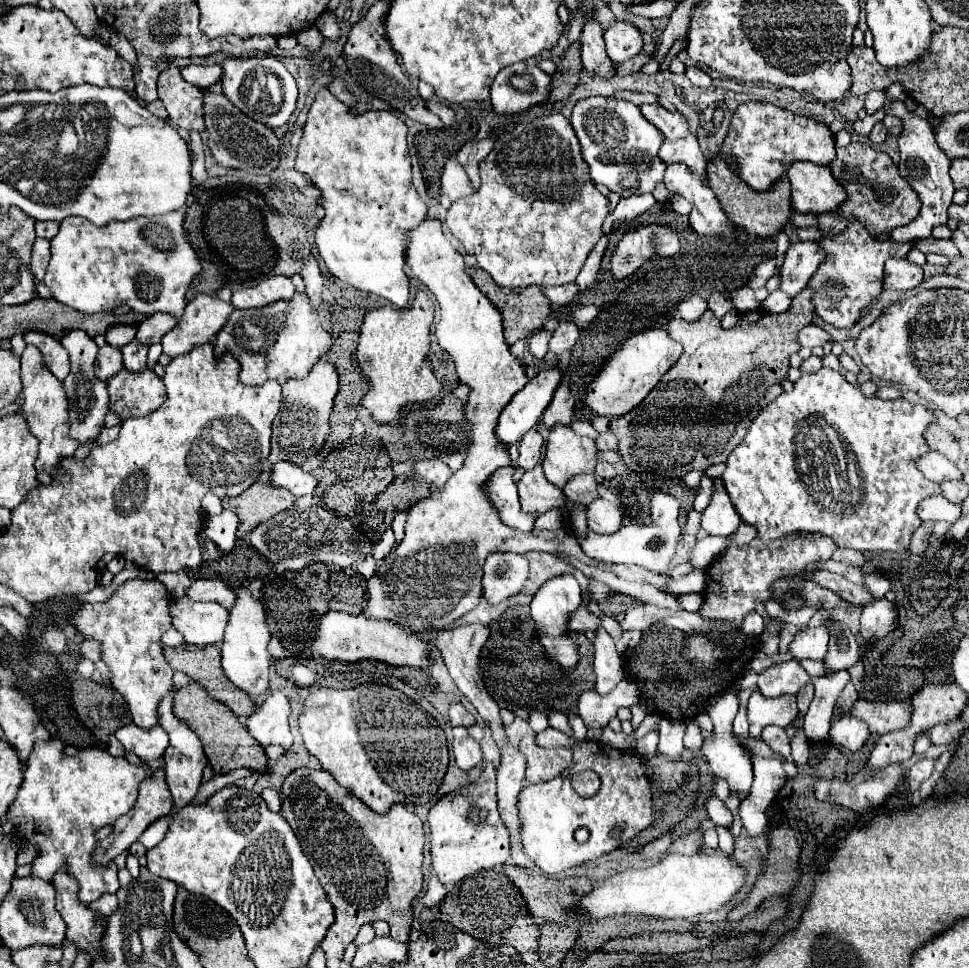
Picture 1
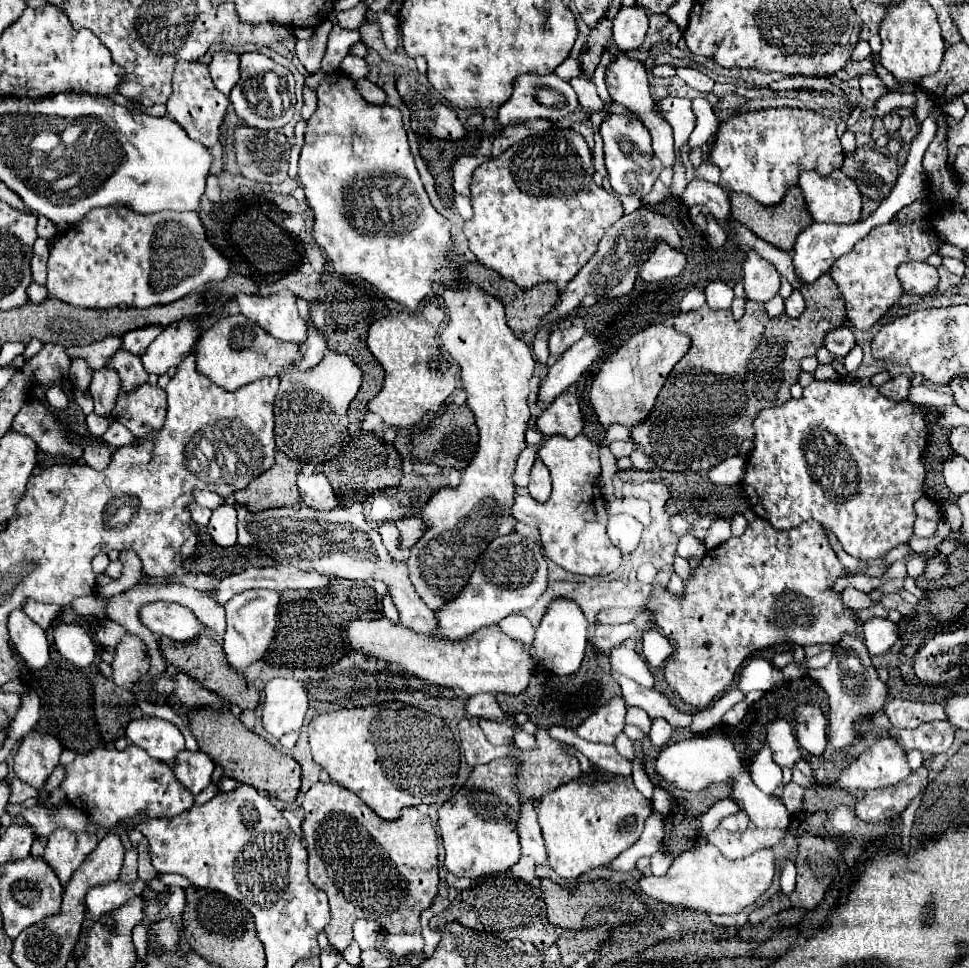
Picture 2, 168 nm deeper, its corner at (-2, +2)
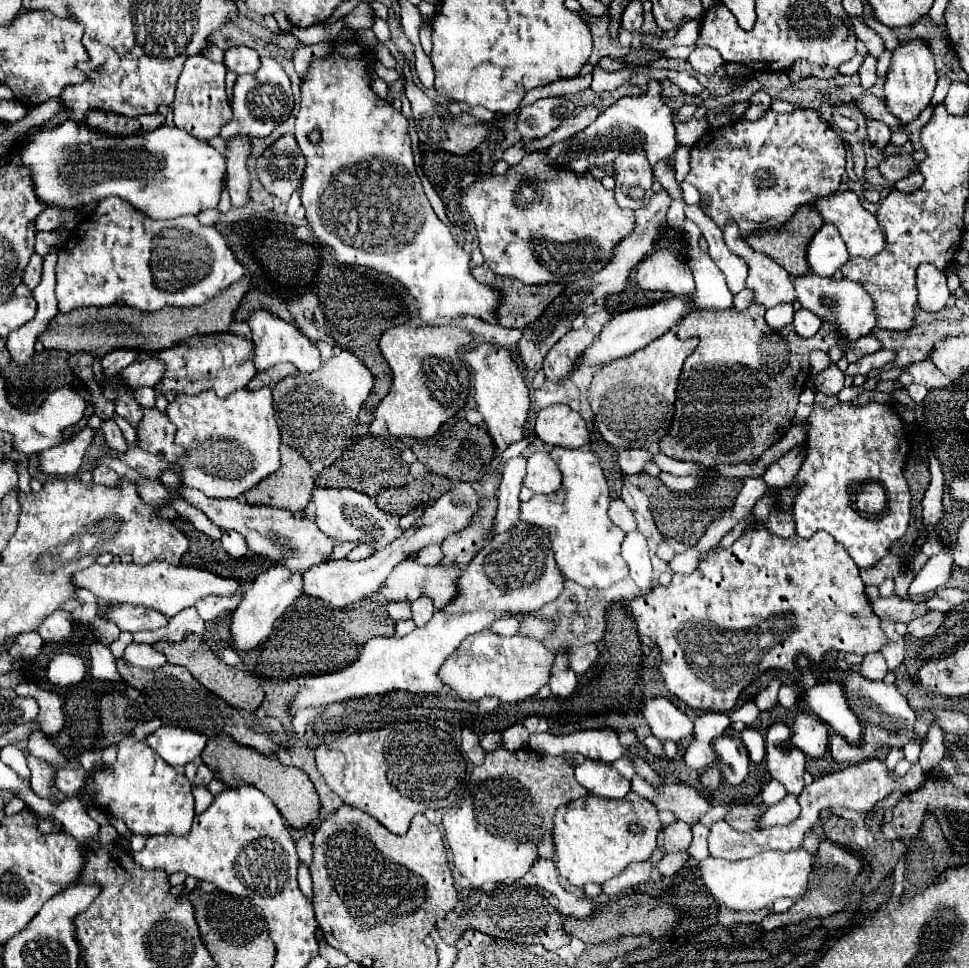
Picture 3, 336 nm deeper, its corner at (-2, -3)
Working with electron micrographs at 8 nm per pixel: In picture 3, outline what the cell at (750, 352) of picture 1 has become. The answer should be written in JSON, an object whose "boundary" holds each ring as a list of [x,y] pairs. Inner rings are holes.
{"boundary":[[[750,305],[748,309],[744,309],[742,313],[736,311],[736,309],[726,309],[726,311],[702,311],[702,309],[696,309],[692,313],[688,313],[686,317],[682,317],[682,321],[678,321],[678,337],[680,339],[688,339],[688,337],[698,337],[700,343],[696,347],[696,351],[686,359],[684,367],[682,367],[682,373],[680,373],[680,381],[678,381],[678,397],[676,397],[676,403],[674,403],[674,417],[672,417],[672,423],[670,423],[670,429],[668,433],[660,439],[658,443],[658,449],[668,455],[668,457],[674,457],[674,459],[682,459],[682,461],[698,461],[698,463],[706,463],[706,465],[714,465],[714,463],[742,463],[742,461],[754,461],[756,457],[760,457],[760,453],[764,449],[768,449],[774,439],[776,439],[776,431],[778,429],[788,429],[790,427],[790,421],[796,413],[796,407],[798,407],[798,395],[802,393],[806,381],[808,381],[808,375],[810,375],[810,353],[814,349],[820,349],[820,351],[830,351],[830,347],[834,347],[838,341],[840,341],[840,329],[834,325],[834,323],[828,323],[828,321],[822,321],[822,327],[818,329],[818,333],[814,337],[810,337],[808,341],[804,337],[800,337],[794,327],[792,329],[768,329],[768,325],[764,323],[764,313],[766,309],[762,309],[762,305]]]}

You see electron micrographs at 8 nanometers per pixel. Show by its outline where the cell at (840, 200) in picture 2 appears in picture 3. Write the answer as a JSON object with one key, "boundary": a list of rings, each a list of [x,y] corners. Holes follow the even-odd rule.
{"boundary":[[[852,189],[838,191],[838,193],[830,195],[830,197],[818,197],[814,201],[814,205],[816,205],[818,213],[822,215],[824,223],[836,225],[836,229],[842,233],[842,239],[844,239],[846,247],[850,249],[850,255],[874,257],[884,249],[884,237],[882,237],[882,231],[880,231],[880,225],[878,225],[876,217],[862,207],[860,197]]]}

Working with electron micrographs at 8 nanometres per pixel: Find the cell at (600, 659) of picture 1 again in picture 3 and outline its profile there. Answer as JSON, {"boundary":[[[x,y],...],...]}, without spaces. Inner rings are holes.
{"boundary":[[[666,697],[642,699],[642,715],[658,739],[680,741],[692,735],[692,721]]]}

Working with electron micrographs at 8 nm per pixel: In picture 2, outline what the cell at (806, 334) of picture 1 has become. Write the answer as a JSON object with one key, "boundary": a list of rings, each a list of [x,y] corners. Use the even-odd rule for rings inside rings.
{"boundary":[[[840,326],[840,328],[832,330],[832,332],[828,332],[828,336],[826,336],[826,340],[824,340],[824,346],[826,346],[836,358],[842,360],[842,358],[856,346],[856,338],[854,338],[854,334],[852,334],[846,326]]]}

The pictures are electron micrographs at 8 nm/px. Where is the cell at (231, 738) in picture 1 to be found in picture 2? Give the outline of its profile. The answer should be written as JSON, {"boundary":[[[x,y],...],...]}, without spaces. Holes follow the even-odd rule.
{"boundary":[[[202,708],[190,714],[190,730],[198,742],[198,748],[208,754],[214,764],[224,768],[224,774],[242,784],[250,784],[258,790],[268,792],[270,796],[292,804],[302,786],[302,770],[300,764],[290,756],[280,756],[280,750],[270,746],[264,738],[250,732],[236,714],[232,712],[210,712],[210,708]]]}

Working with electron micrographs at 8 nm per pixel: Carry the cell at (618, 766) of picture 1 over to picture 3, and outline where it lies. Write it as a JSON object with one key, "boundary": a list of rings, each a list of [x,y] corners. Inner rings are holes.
{"boundary":[[[630,790],[622,799],[606,799],[588,795],[558,807],[554,815],[552,839],[556,851],[556,867],[560,875],[576,885],[604,883],[616,877],[632,861],[646,861],[658,845],[662,823],[648,799]]]}

